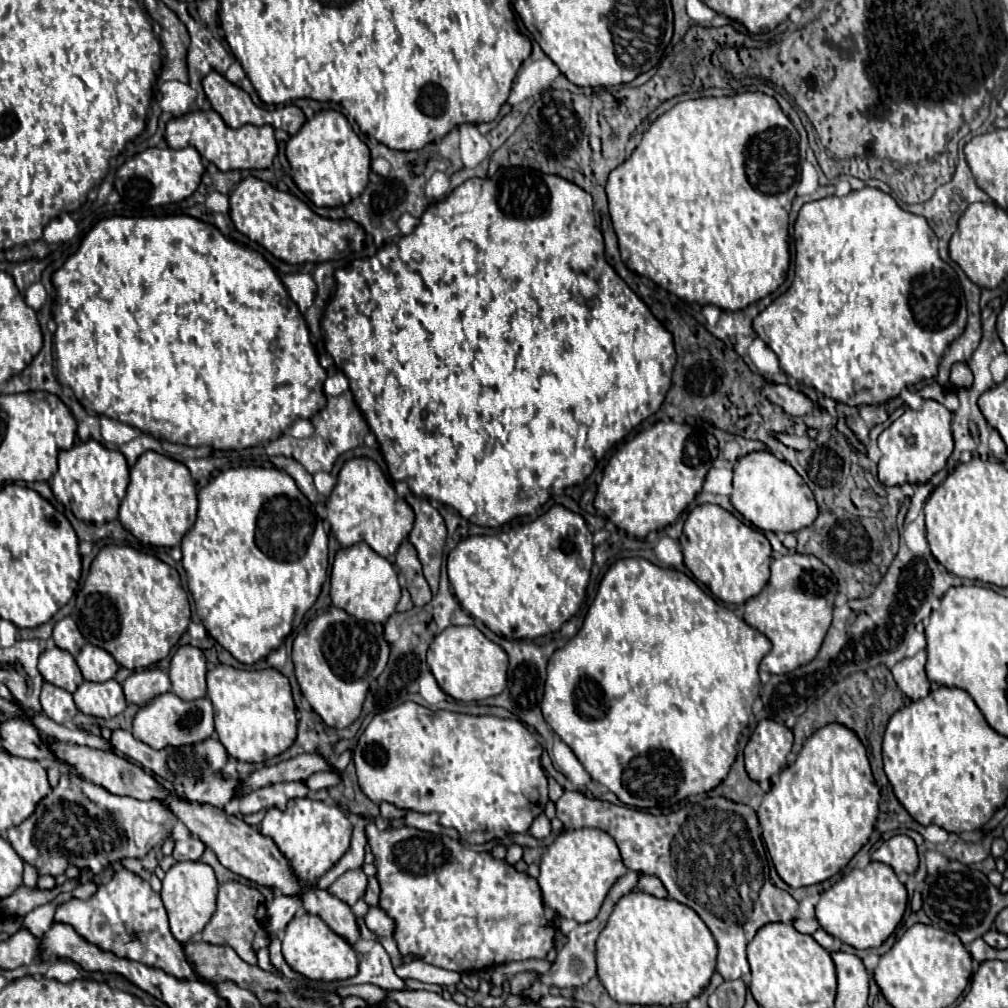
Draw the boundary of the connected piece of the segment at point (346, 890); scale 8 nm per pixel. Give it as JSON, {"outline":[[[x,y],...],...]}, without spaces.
{"outline":[[[361,869],[347,871],[333,883],[333,897],[345,901],[347,905],[355,905],[359,897],[363,897],[367,887],[367,875]]]}

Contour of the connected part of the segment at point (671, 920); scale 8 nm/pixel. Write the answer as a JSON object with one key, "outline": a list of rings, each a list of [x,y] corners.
{"outline":[[[631,891],[617,901],[611,913],[611,921],[607,921],[597,939],[597,975],[609,997],[617,1003],[665,1007],[687,1003],[689,999],[699,997],[709,985],[709,979],[715,971],[715,959],[715,939],[709,927],[705,927],[701,917],[691,907],[685,907],[673,899],[657,899],[643,891]]]}

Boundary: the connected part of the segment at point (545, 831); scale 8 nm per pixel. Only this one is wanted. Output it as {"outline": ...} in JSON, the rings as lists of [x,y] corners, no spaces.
{"outline":[[[539,815],[539,817],[531,823],[531,827],[527,829],[527,835],[535,837],[535,839],[545,839],[551,831],[552,828],[551,823],[549,823],[549,819],[547,819],[545,815]]]}

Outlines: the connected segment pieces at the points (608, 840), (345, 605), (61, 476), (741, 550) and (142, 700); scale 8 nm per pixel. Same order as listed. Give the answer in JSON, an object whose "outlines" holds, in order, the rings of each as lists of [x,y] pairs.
{"outlines":[[[[601,829],[563,831],[541,857],[541,873],[537,877],[543,891],[545,907],[565,919],[587,923],[597,917],[601,903],[613,883],[629,869],[623,865],[617,843]]],[[[361,541],[357,545],[337,551],[331,569],[331,599],[335,607],[349,611],[349,615],[357,619],[385,623],[395,613],[399,597],[401,597],[401,587],[397,583],[397,573],[393,565],[385,561],[385,557],[377,555],[369,545]]],[[[99,441],[77,443],[67,451],[59,453],[59,469],[52,476],[51,488],[73,515],[87,523],[107,523],[117,519],[119,503],[125,497],[129,485],[129,467],[121,451],[111,451]]],[[[711,503],[693,507],[685,519],[683,533],[687,537],[687,545],[683,547],[687,569],[697,581],[707,585],[717,599],[741,605],[753,595],[759,595],[769,581],[771,545],[767,537],[759,529],[741,523],[723,507]]],[[[157,667],[137,671],[137,673],[129,675],[123,683],[127,703],[133,703],[133,705],[145,705],[153,697],[157,697],[161,693],[167,693],[169,689],[171,689],[171,683],[169,683],[167,673],[157,669]]]]}

